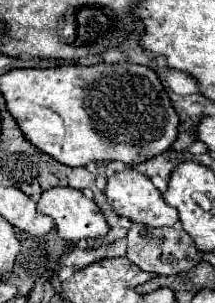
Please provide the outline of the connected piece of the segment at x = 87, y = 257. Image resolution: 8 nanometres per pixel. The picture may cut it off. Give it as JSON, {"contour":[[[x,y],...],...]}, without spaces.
{"contour":[[[100,247],[100,249],[94,249],[94,251],[72,251],[72,253],[68,253],[68,255],[64,255],[62,257],[62,267],[64,265],[90,265],[90,263],[94,263],[94,261],[100,261],[102,257],[106,257],[106,251],[108,251],[108,247]]]}

